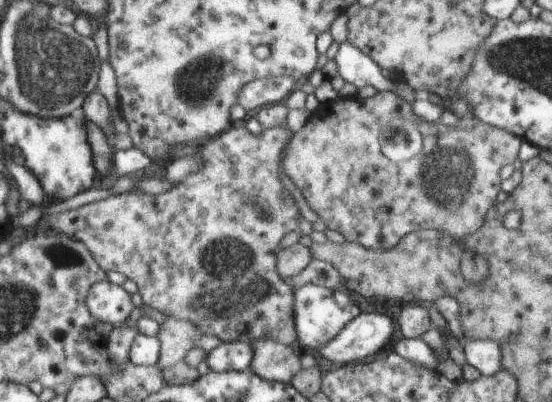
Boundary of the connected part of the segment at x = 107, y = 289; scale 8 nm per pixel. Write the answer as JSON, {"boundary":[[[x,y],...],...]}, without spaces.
{"boundary":[[[107,279],[95,283],[91,298],[86,298],[86,306],[91,306],[91,314],[95,314],[96,321],[111,326],[121,324],[133,310],[131,296]]]}

